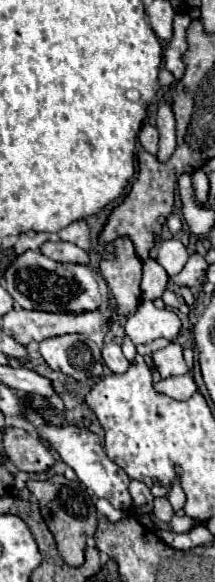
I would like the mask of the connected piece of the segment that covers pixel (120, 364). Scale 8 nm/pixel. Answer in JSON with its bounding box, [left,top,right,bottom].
[101,342,129,374]

